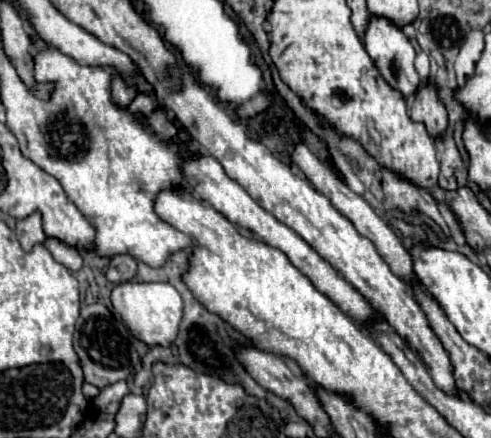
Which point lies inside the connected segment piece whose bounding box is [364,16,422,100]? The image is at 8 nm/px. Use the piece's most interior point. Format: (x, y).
(390, 50)

